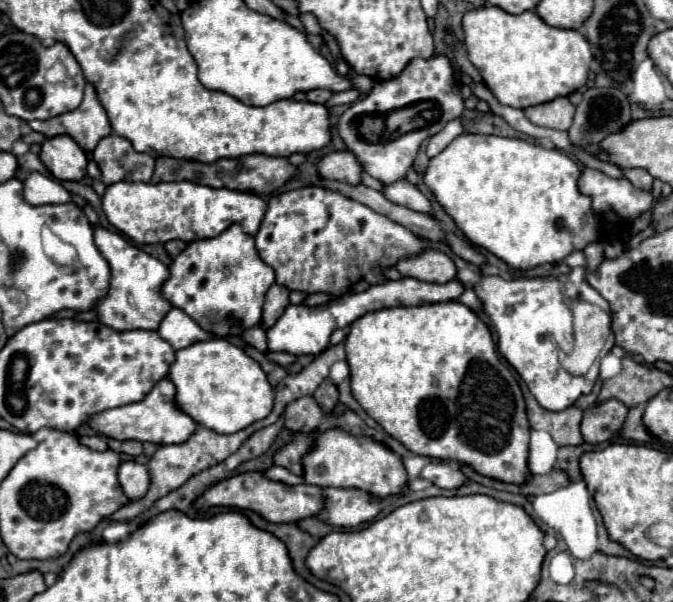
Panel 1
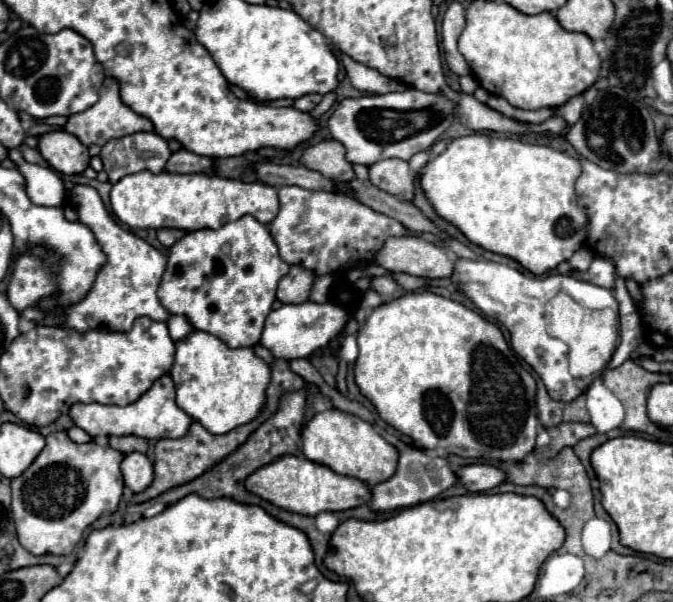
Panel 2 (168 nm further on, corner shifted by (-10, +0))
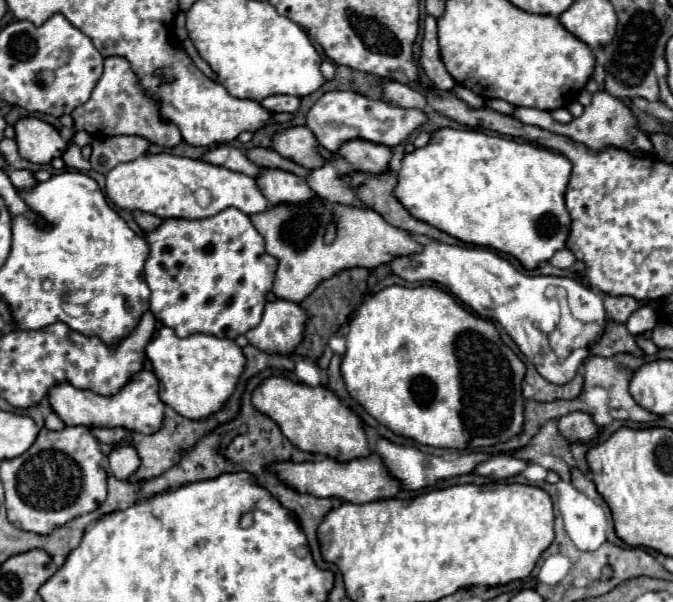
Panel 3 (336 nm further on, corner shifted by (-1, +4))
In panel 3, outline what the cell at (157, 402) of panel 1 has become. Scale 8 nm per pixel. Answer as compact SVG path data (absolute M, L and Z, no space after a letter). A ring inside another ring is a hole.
M141 369L133 379L129 379L123 389L115 395L97 395L89 389L77 389L71 383L59 383L49 389L49 403L53 411L63 419L65 425L85 425L85 427L125 427L137 433L155 433L163 425L165 405L157 395L157 377L153 371Z

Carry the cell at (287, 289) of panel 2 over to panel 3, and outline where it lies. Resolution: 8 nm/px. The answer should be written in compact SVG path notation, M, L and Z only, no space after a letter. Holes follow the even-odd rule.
M313 197L305 203L277 203L267 207L263 213L251 215L251 223L265 237L265 249L271 257L279 261L273 293L279 299L287 299L293 303L301 303L321 281L353 267L375 269L385 265L393 257L419 253L421 245L415 243L403 229L395 229L375 209L369 207L353 207L353 205L331 205L331 201L323 201ZM327 227L335 227L335 239L325 243ZM291 239L313 239L299 247L299 243L289 243Z

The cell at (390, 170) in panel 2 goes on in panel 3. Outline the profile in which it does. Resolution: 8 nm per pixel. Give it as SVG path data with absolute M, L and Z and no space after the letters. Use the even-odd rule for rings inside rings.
M355 139L355 141L345 141L339 147L339 155L343 155L355 167L355 171L377 175L387 169L393 153L385 145L375 145L371 141Z

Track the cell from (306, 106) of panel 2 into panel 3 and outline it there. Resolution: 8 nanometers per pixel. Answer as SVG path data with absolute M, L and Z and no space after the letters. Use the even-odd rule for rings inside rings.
M271 95L261 101L261 107L271 113L277 113L277 111L293 113L299 109L299 101L301 101L299 97L291 97L291 95Z

